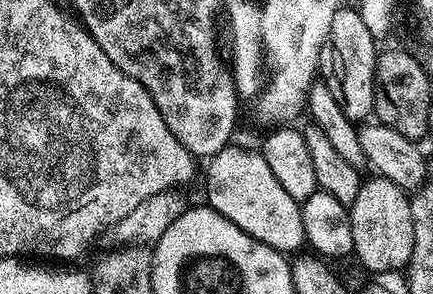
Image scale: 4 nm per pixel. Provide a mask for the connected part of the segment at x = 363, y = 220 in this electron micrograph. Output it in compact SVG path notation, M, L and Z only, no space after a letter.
M376 174L362 179L359 186L359 194L353 204L348 205L349 217L351 218L351 238L353 239L352 255L369 272L397 272L408 269L409 259L415 246L415 226L411 218L411 196L408 191L395 182L391 182L385 176Z

